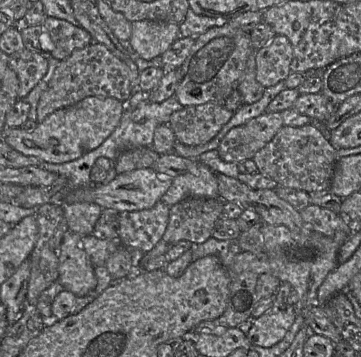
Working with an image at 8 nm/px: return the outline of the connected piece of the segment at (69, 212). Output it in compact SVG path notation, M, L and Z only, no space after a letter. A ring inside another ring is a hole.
M88 202L62 203L62 208L69 230L81 236L94 233L103 210L97 204Z

